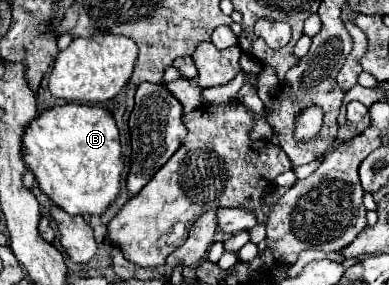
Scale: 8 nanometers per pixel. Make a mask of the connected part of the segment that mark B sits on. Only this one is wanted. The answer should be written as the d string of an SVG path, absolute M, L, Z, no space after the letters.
M64 104L42 112L38 118L30 122L30 126L24 132L22 152L24 152L24 162L28 164L30 172L36 176L40 190L68 214L100 216L120 194L122 172L124 172L120 132L114 122L114 116L104 108L90 104Z

